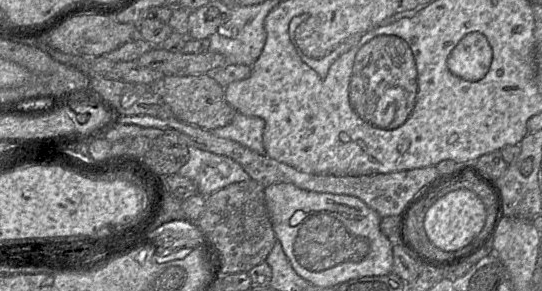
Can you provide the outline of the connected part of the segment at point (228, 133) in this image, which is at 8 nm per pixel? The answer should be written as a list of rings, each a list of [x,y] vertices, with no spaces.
[[[236,112],[229,124],[209,131],[217,137],[235,141],[258,154],[266,155],[263,145],[264,129],[265,121],[262,118]]]

